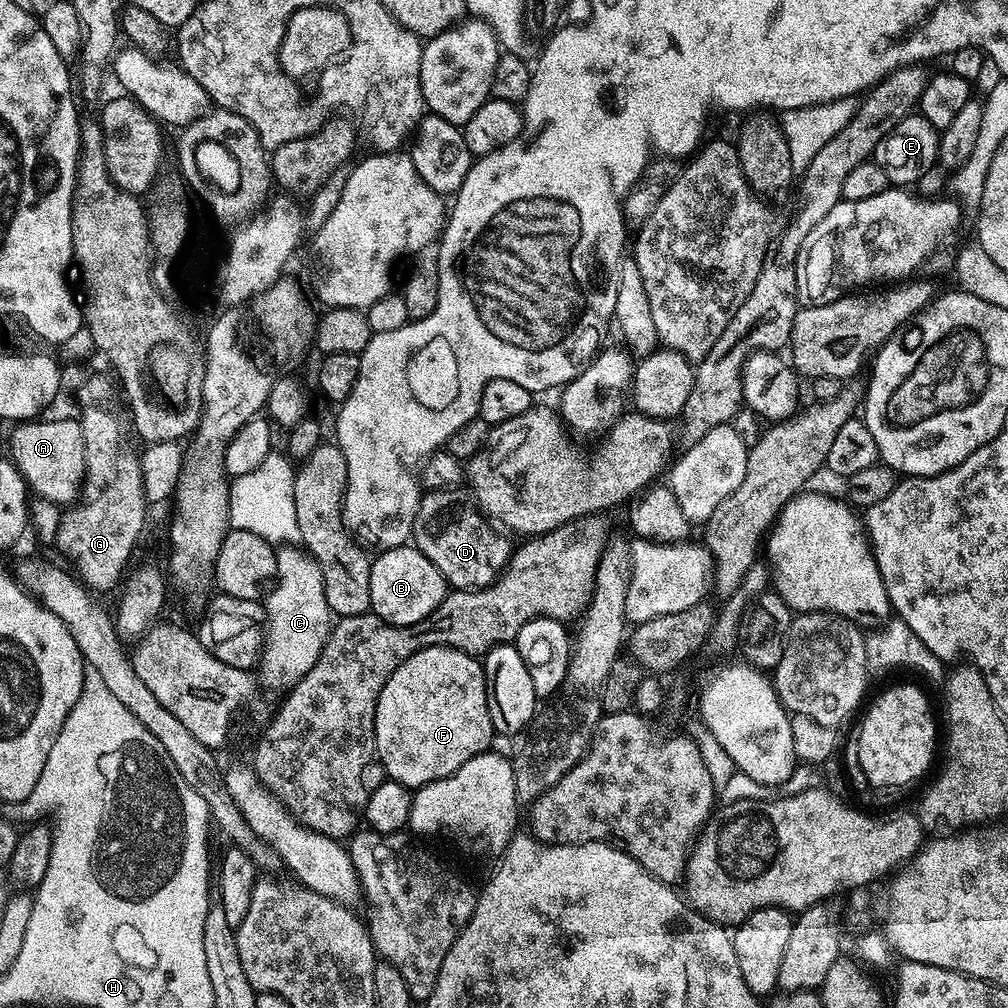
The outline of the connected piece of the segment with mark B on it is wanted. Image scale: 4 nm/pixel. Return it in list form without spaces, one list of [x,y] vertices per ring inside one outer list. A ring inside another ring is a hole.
[[[385,548],[377,556],[380,557],[372,560],[370,570],[371,611],[387,624],[409,628],[414,622],[422,622],[422,618],[430,615],[448,595],[448,581],[419,548]]]

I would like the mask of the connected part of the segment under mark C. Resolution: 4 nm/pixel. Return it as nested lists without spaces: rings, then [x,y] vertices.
[[[284,546],[277,551],[276,589],[273,592],[271,589],[263,601],[267,630],[262,668],[272,677],[286,681],[286,684],[296,683],[314,666],[334,623],[332,611],[326,602],[326,590],[318,562],[307,551],[291,552],[290,549]]]

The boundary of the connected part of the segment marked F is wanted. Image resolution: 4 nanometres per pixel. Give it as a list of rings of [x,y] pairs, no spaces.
[[[434,646],[418,650],[382,686],[376,707],[376,756],[384,768],[387,779],[397,780],[410,790],[454,774],[470,758],[487,752],[491,746],[494,729],[486,698],[486,678],[483,663],[469,652]]]

